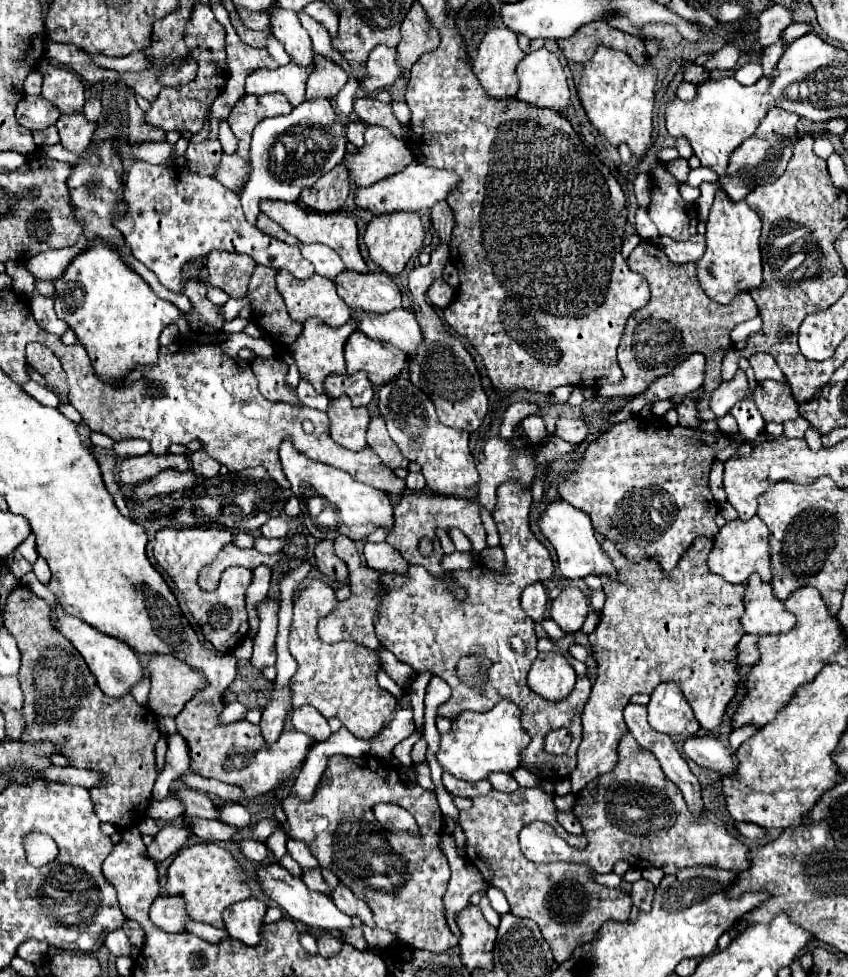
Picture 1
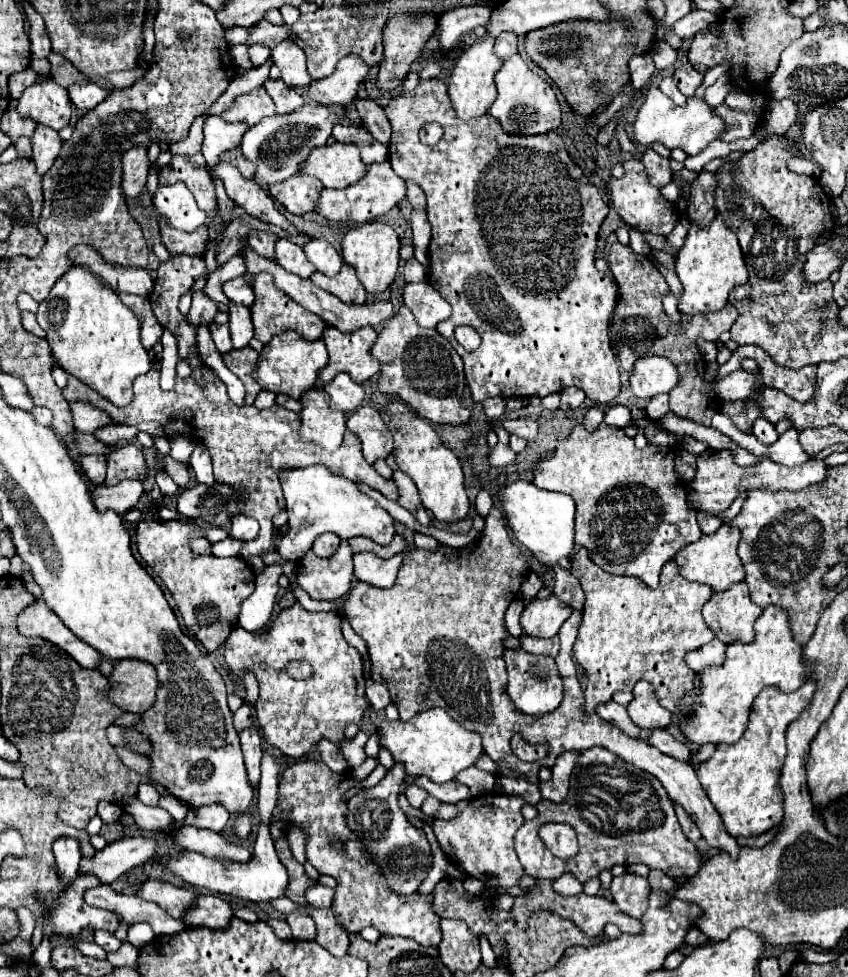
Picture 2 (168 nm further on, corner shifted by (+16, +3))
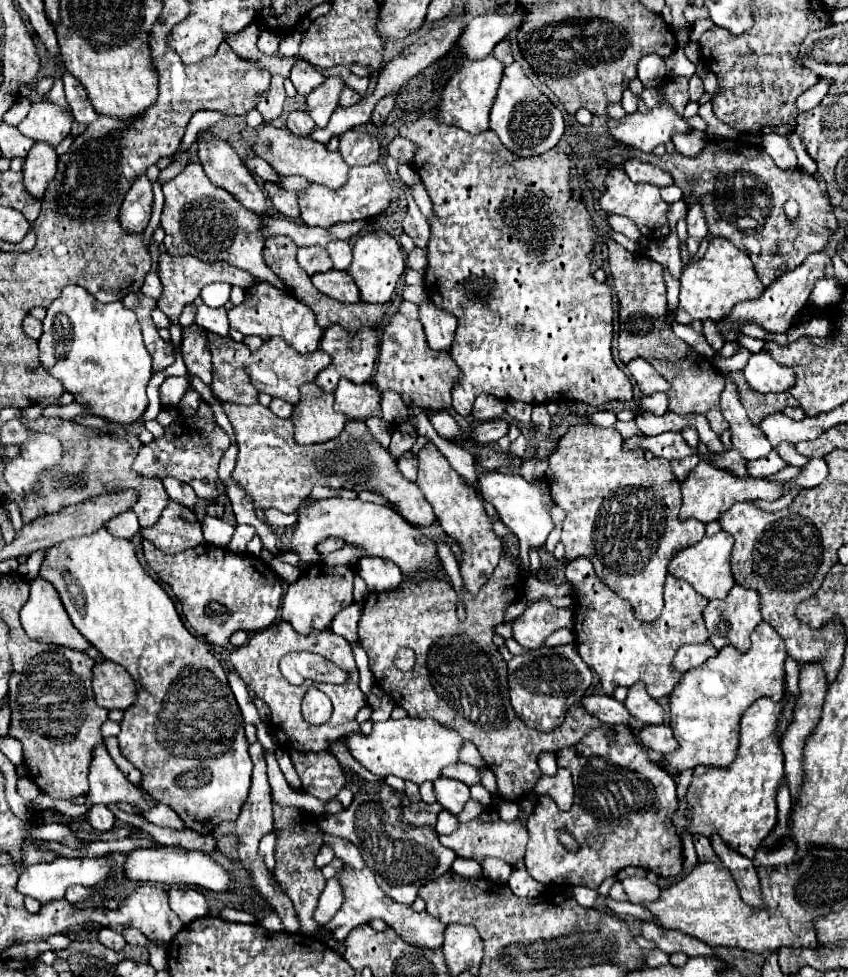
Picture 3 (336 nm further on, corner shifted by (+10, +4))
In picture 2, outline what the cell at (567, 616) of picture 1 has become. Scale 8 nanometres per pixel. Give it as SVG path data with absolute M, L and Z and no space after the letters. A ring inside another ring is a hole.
M554 595L544 601L532 599L520 615L520 625L524 635L546 639L554 637L560 631L562 623L570 617L570 613L572 609L566 603L558 601Z

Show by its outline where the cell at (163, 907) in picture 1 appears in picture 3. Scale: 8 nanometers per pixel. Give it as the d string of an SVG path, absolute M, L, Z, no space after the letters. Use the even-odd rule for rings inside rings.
M102 928L100 932L98 932L98 942L102 942L106 948L110 948L110 950L122 950L128 942L124 940L124 936L120 934L120 932L116 932L116 930L112 930L112 928Z

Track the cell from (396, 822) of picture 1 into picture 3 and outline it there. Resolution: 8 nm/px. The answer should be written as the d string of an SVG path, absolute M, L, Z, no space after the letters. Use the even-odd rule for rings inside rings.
M380 784L370 794L360 792L350 808L318 820L320 828L334 832L358 846L366 866L374 872L378 886L396 902L412 904L418 898L418 888L446 874L456 858L450 848L438 842L438 832L430 826L408 826L402 820L402 792L388 784Z

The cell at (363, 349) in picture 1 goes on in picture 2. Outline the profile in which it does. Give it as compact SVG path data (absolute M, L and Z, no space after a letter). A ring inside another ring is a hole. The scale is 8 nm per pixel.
M326 327L322 341L328 349L330 361L320 371L318 381L324 385L332 381L336 373L348 373L352 381L364 383L380 371L380 363L372 357L372 345L376 341L374 329L358 329L356 333L340 333L338 329Z

